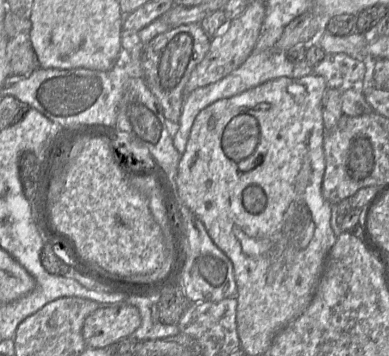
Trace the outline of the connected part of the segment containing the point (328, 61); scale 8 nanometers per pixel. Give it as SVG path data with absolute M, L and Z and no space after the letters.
M326 53L325 57L313 66L313 73L324 77L327 87L344 90L350 87L359 87L364 83L366 64L363 58L351 57L345 53Z

